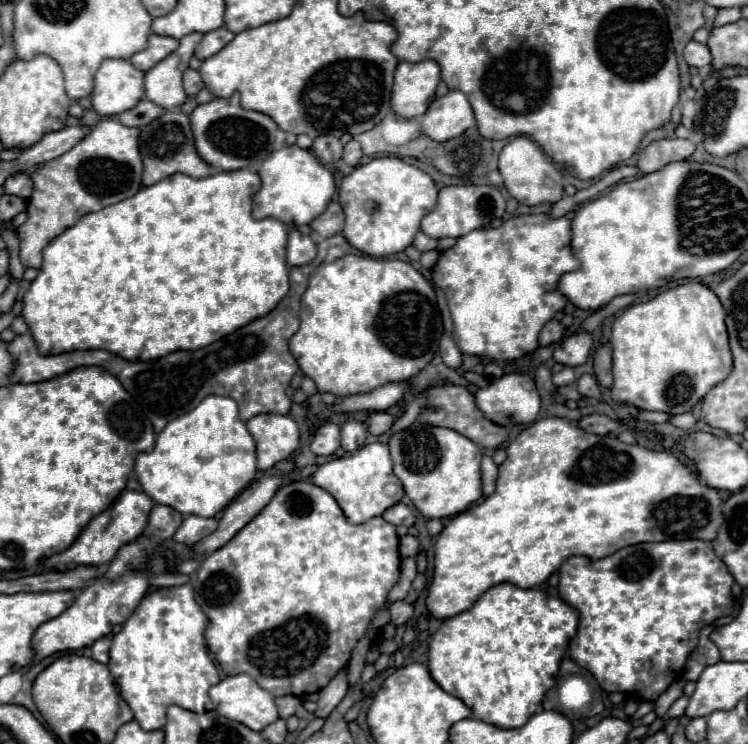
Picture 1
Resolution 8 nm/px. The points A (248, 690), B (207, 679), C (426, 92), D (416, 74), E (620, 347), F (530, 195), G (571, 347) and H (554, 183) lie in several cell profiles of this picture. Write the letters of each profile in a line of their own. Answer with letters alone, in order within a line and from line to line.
A
B
C D
E
F H
G

